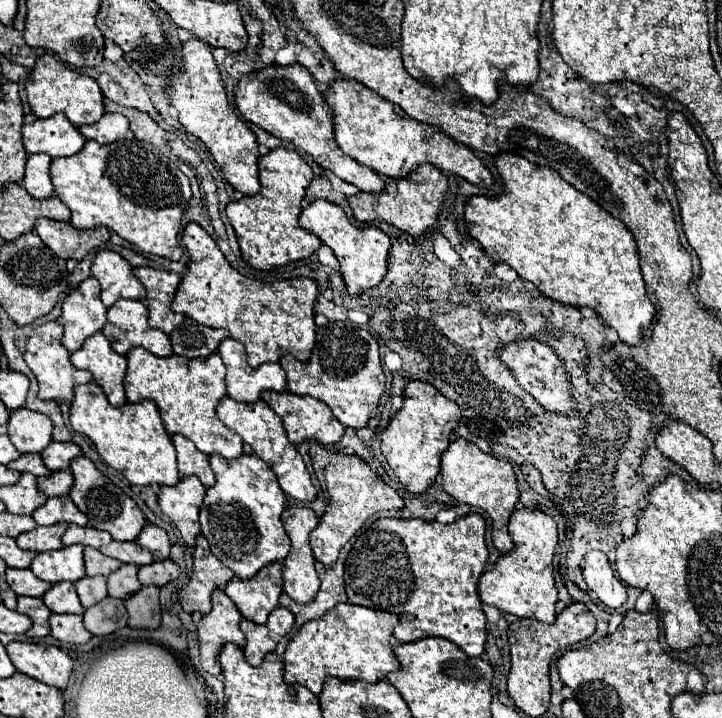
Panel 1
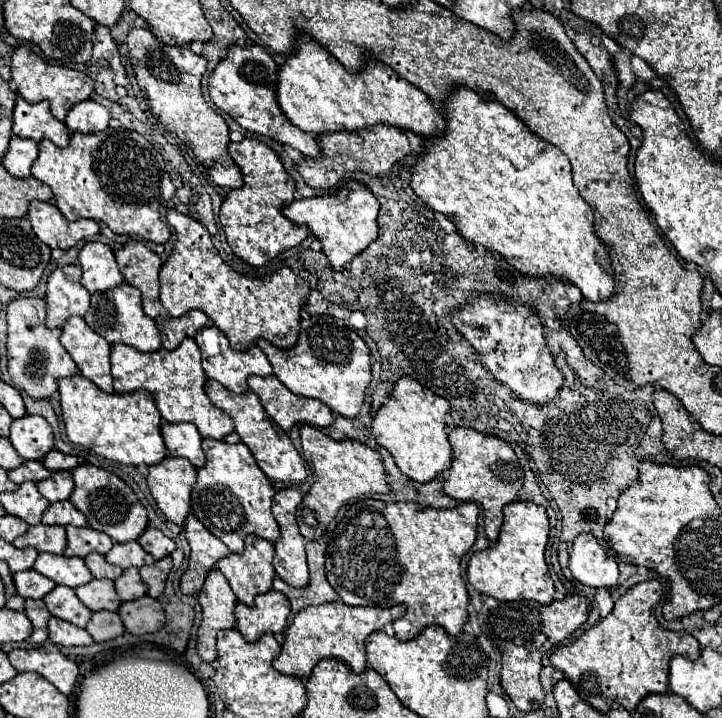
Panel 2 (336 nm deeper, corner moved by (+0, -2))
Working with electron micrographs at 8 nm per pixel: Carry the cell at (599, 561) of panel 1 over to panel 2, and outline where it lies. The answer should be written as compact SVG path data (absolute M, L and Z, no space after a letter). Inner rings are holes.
M578 534L570 552L570 572L572 576L592 588L612 588L618 582L618 564L614 556L608 556L606 550L598 544L598 540L592 534Z

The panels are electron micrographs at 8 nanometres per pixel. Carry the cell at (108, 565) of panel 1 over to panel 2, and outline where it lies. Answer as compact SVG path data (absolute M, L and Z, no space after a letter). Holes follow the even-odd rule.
M88 554L86 558L86 566L90 568L90 572L94 574L94 578L108 578L108 580L116 580L120 574L122 574L122 568L118 566L112 566L106 562L106 558L102 554Z

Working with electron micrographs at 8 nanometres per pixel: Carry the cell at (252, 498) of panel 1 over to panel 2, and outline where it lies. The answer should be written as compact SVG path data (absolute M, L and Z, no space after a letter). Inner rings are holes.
M204 438L202 448L206 464L198 468L198 482L192 490L192 514L236 554L242 554L248 534L274 542L278 538L278 524L270 506L276 490L254 462L252 452L242 442L228 444L214 438Z

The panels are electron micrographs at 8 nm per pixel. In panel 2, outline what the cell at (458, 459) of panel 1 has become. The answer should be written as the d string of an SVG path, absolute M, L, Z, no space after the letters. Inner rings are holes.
M454 428L448 434L452 444L452 468L448 478L444 480L444 492L460 502L474 502L482 506L488 514L488 532L490 540L498 538L502 526L502 508L508 502L516 500L518 490L524 482L524 470L514 454L514 450L506 444L506 440L490 434L476 432L474 428Z

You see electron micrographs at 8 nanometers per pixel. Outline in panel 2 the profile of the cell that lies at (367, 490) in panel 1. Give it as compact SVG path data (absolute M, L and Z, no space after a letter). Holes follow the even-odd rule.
M304 424L300 428L300 438L302 438L302 450L304 458L312 462L314 470L314 484L308 490L308 494L302 498L296 518L298 518L298 528L300 534L308 540L318 540L334 514L342 508L352 498L358 498L366 492L378 492L378 494L388 494L390 486L386 482L386 472L384 472L384 462L382 456L368 448L366 444L358 440L332 440L330 436L322 434L318 428Z

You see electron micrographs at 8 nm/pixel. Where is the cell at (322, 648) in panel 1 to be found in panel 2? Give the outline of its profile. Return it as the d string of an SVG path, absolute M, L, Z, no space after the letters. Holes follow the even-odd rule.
M342 600L308 606L300 610L286 630L282 652L274 658L274 668L282 674L290 674L296 678L308 678L314 664L322 658L340 658L346 662L356 674L360 674L366 668L366 650L364 640L372 632L378 632L384 628L384 624L394 622L404 614L406 606L398 604L392 608L376 608L376 606L348 606Z

